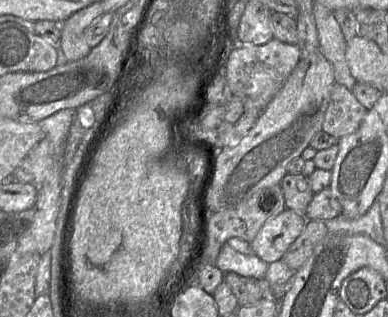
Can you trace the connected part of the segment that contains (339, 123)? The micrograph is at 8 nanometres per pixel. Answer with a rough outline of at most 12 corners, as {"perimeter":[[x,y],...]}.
{"perimeter":[[335,83],[322,131],[337,139],[355,132],[367,109]]}

